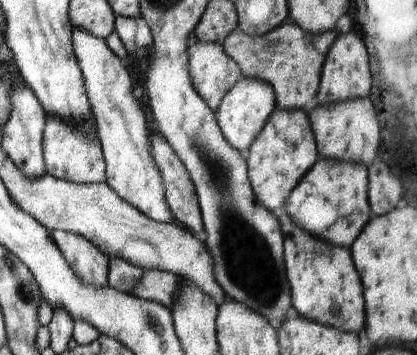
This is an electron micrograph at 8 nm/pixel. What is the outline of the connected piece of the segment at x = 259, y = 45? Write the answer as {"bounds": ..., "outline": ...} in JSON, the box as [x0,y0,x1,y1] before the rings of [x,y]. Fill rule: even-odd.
{"bounds":[222,20,337,110],"outline":[[[286,20],[263,36],[247,36],[239,27],[222,42],[225,52],[240,68],[245,78],[256,78],[269,84],[276,94],[276,104],[285,110],[311,110],[317,104],[321,74],[327,52],[337,38],[337,31],[313,34],[303,31],[291,20]]]}

